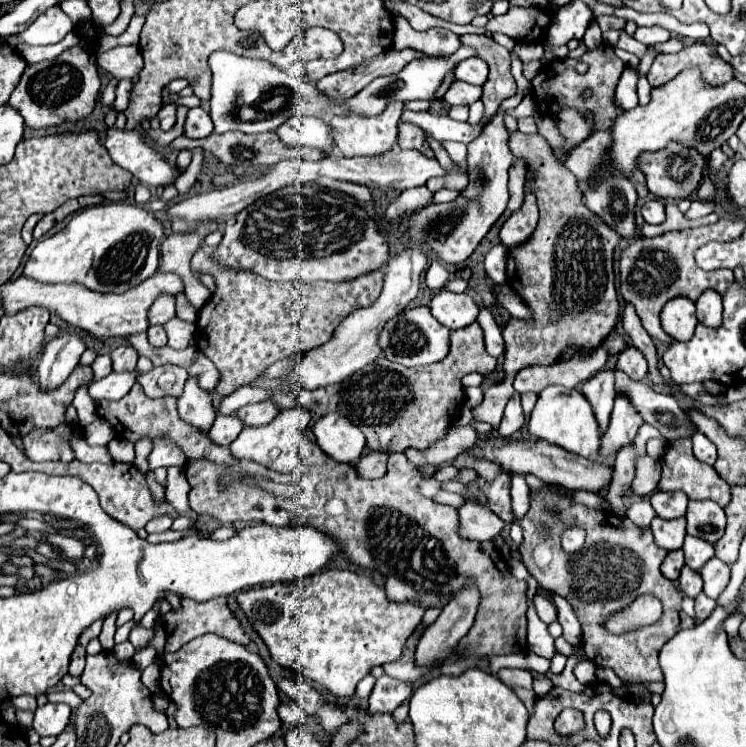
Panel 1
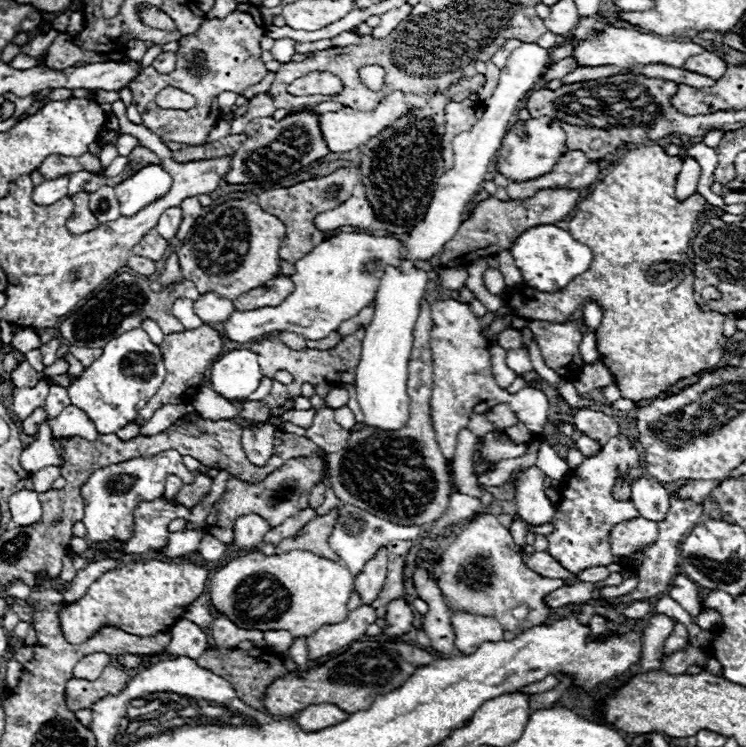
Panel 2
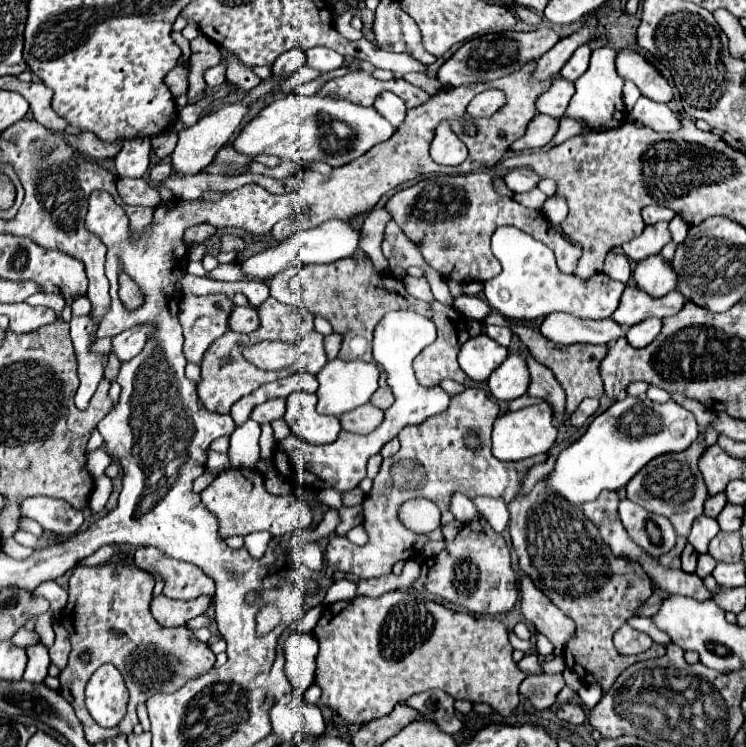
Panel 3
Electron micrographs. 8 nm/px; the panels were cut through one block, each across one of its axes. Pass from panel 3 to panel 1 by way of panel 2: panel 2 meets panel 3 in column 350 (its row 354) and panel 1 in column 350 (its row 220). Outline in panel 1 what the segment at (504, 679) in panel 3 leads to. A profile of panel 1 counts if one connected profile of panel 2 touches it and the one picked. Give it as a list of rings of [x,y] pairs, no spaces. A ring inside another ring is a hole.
[[[324,570],[304,582],[306,582],[306,586],[304,586],[300,598],[298,598],[298,594],[288,598],[290,588],[286,588],[284,584],[274,584],[270,588],[248,590],[246,594],[238,594],[238,604],[246,612],[248,620],[256,628],[256,632],[268,644],[272,658],[280,666],[298,670],[306,680],[316,682],[316,684],[328,688],[334,696],[342,696],[342,698],[352,696],[356,692],[358,682],[374,666],[388,664],[400,656],[404,642],[414,632],[414,628],[422,622],[422,616],[426,612],[418,604],[390,602],[386,598],[384,588],[378,586],[374,580],[370,580],[370,574],[366,574],[366,572]]]

